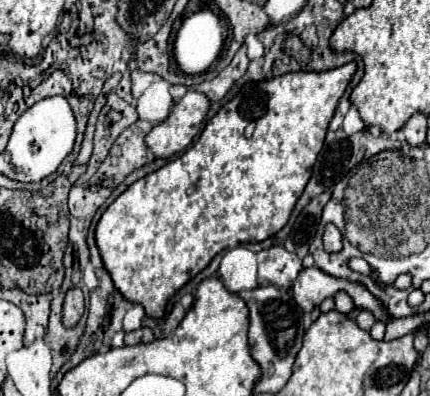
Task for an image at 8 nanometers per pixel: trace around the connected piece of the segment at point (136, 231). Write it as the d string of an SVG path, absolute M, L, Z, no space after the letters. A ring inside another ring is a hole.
M349 62L345 66L339 66L339 68L331 68L331 70L325 70L325 72L289 72L289 74L283 74L283 76L277 76L277 78L271 78L271 80L259 80L259 82L247 82L239 94L235 94L235 98L231 98L227 104L221 106L221 110L205 124L201 136L177 158L177 160L171 160L167 162L163 168L159 168L157 172L153 174L147 174L145 178L133 182L101 216L99 224L97 224L97 230L95 230L95 240L97 240L97 248L101 252L101 258L103 258L103 264L107 268L107 272L111 272L111 278L113 278L113 284L115 288L119 288L119 292L123 294L123 298L127 298L129 302L133 304L141 304L147 312L147 316L151 318L163 318L163 312L167 308L167 302L175 296L175 292L179 292L191 278L195 278L201 270L205 270L209 266L209 262L213 260L215 254L219 254L221 250L229 250L229 248L235 248L237 244L243 244L243 242L263 242L267 238L271 238L273 234L277 234L289 220L299 196L303 194L309 178L311 178L311 170L315 166L315 160L317 160L317 154L321 152L323 148L323 140L325 140L325 134L327 134L327 126L337 110L337 104L339 104L339 98L343 96L345 88L349 86L353 74L355 74L357 66L355 62ZM249 122L255 122L255 132L251 138L245 136L245 128Z

